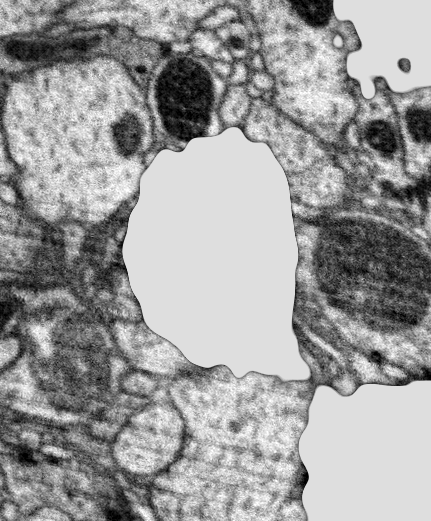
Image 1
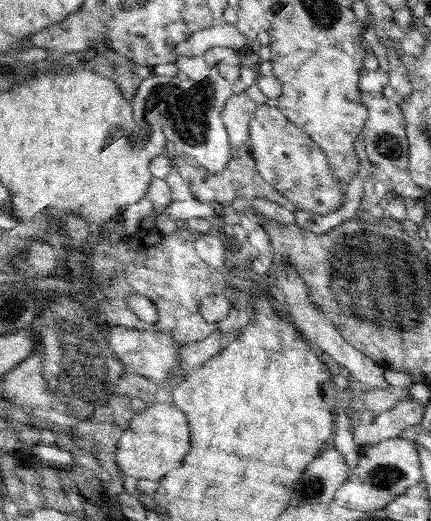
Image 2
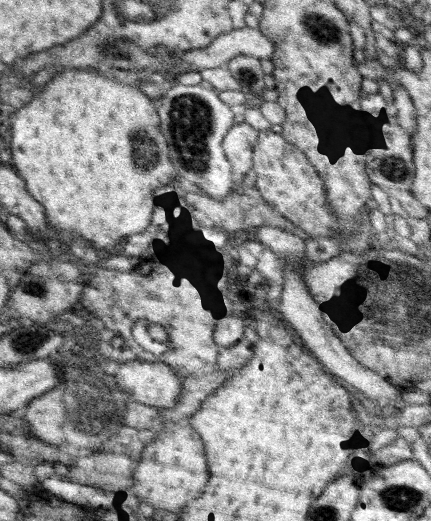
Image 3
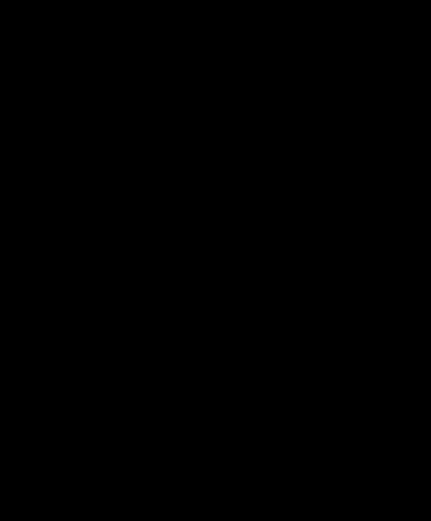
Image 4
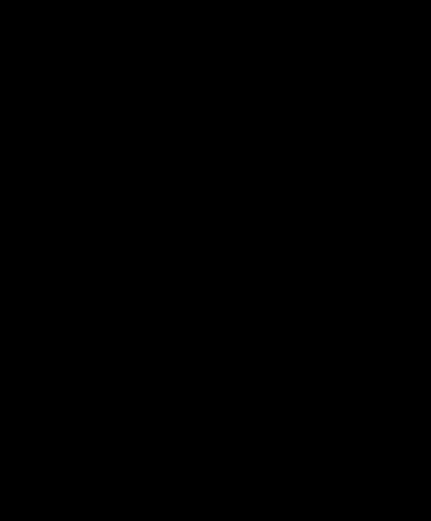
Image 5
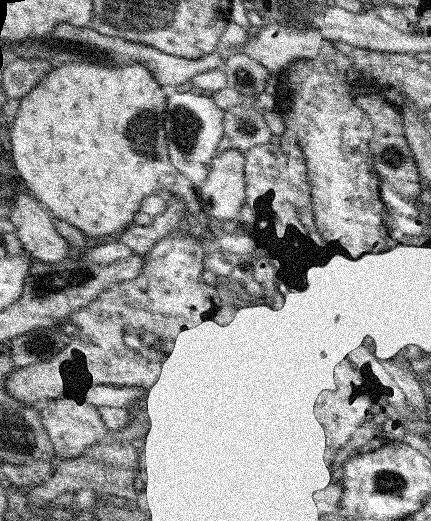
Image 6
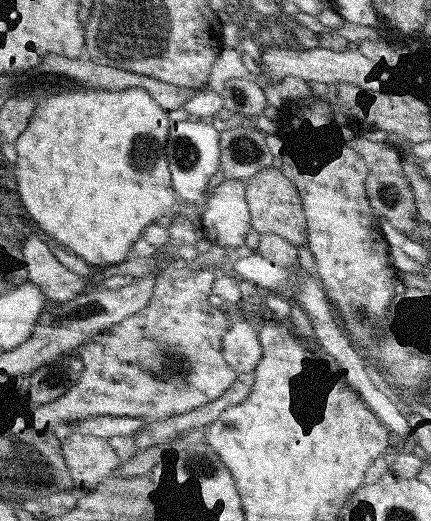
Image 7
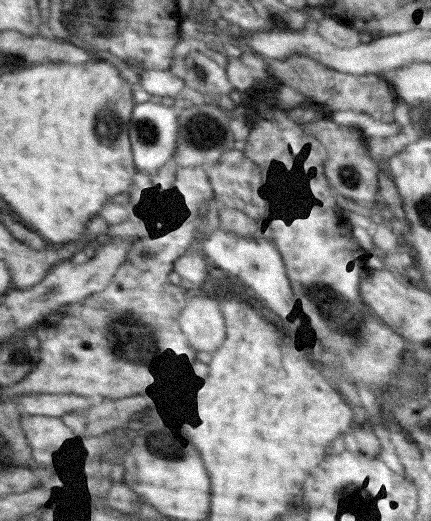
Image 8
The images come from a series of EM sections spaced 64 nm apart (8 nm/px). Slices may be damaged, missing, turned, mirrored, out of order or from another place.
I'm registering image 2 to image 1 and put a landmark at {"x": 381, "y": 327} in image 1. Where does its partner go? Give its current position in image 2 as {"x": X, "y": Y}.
{"x": 385, "y": 336}

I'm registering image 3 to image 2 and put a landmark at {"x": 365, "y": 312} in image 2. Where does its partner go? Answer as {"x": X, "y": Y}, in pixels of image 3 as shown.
{"x": 376, "y": 336}

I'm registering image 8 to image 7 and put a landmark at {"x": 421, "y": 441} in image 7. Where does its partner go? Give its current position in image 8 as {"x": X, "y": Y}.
{"x": 383, "y": 423}

